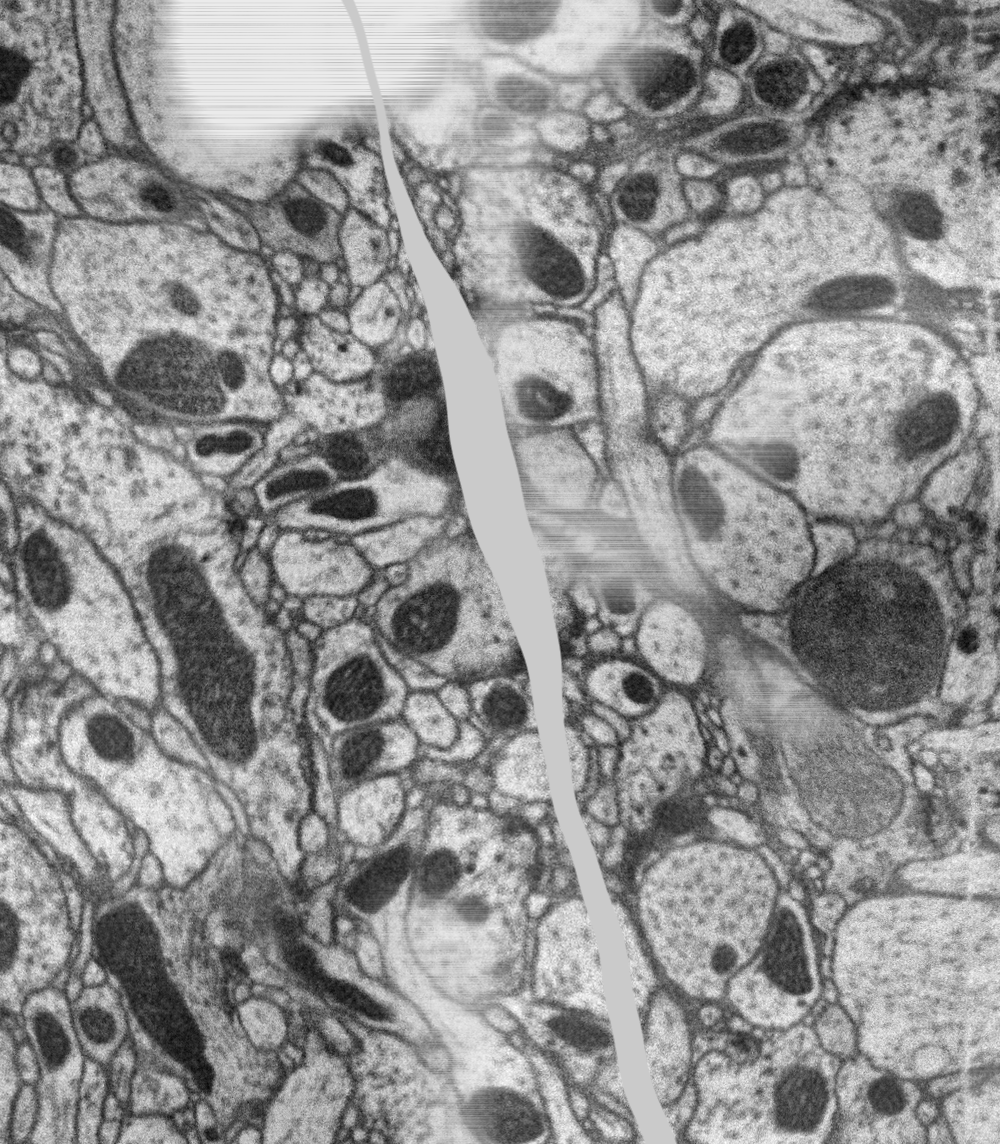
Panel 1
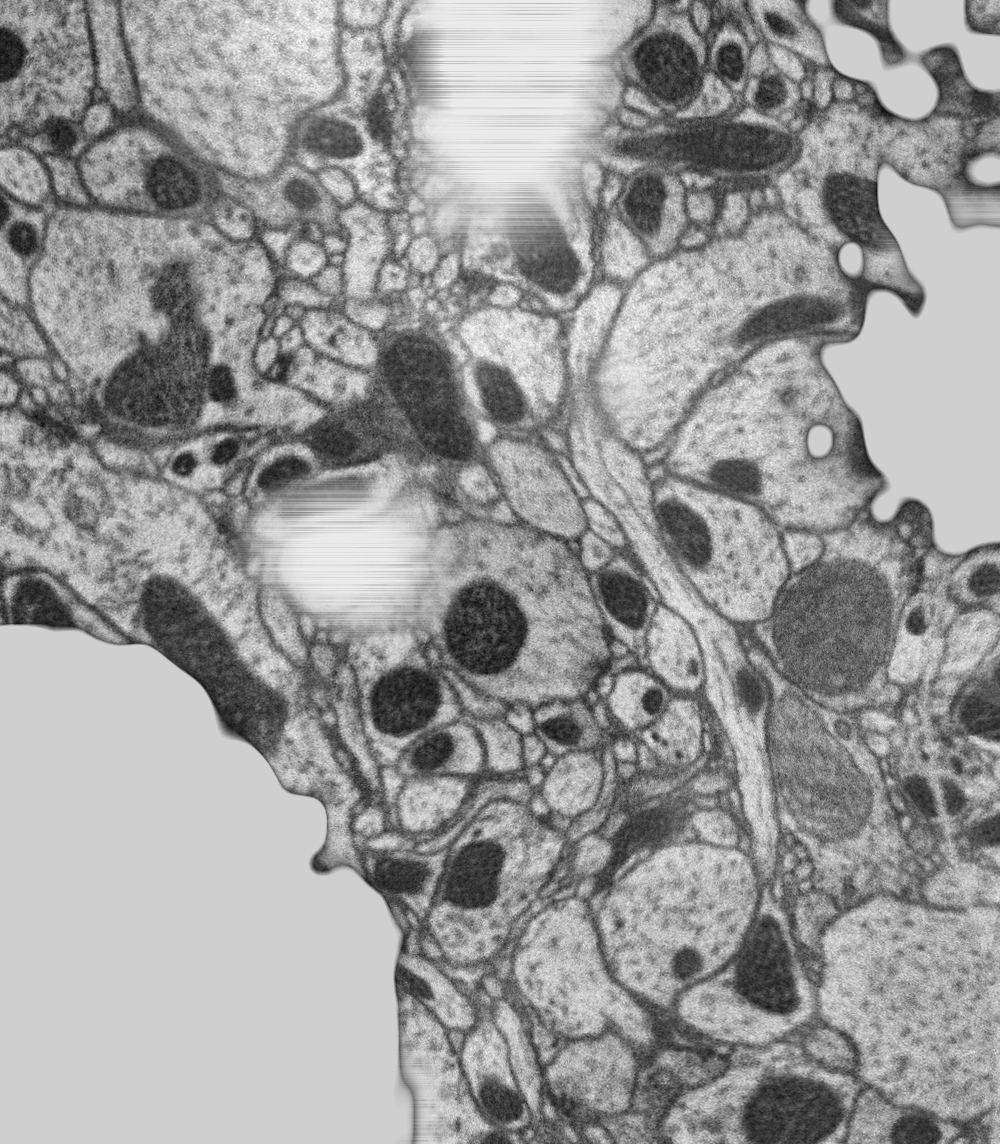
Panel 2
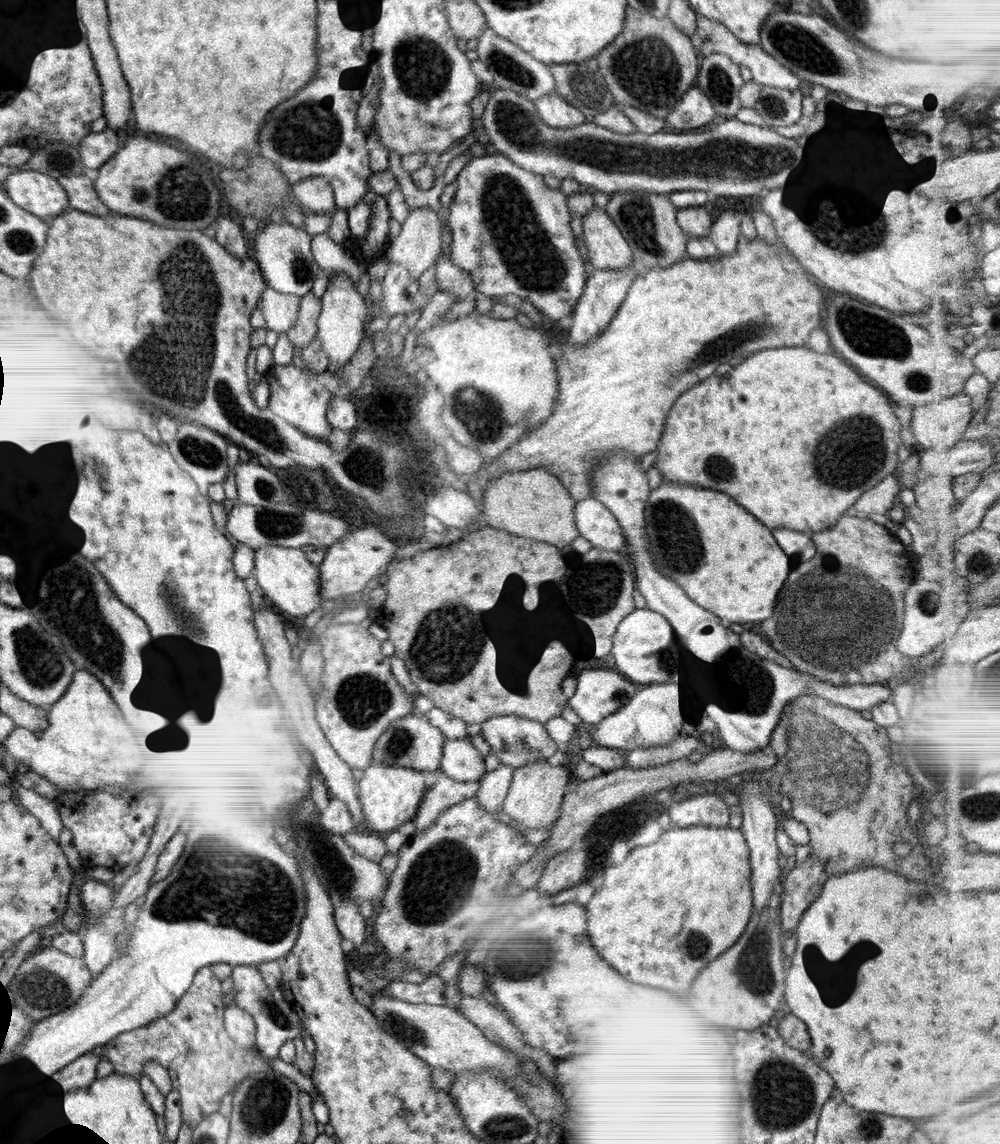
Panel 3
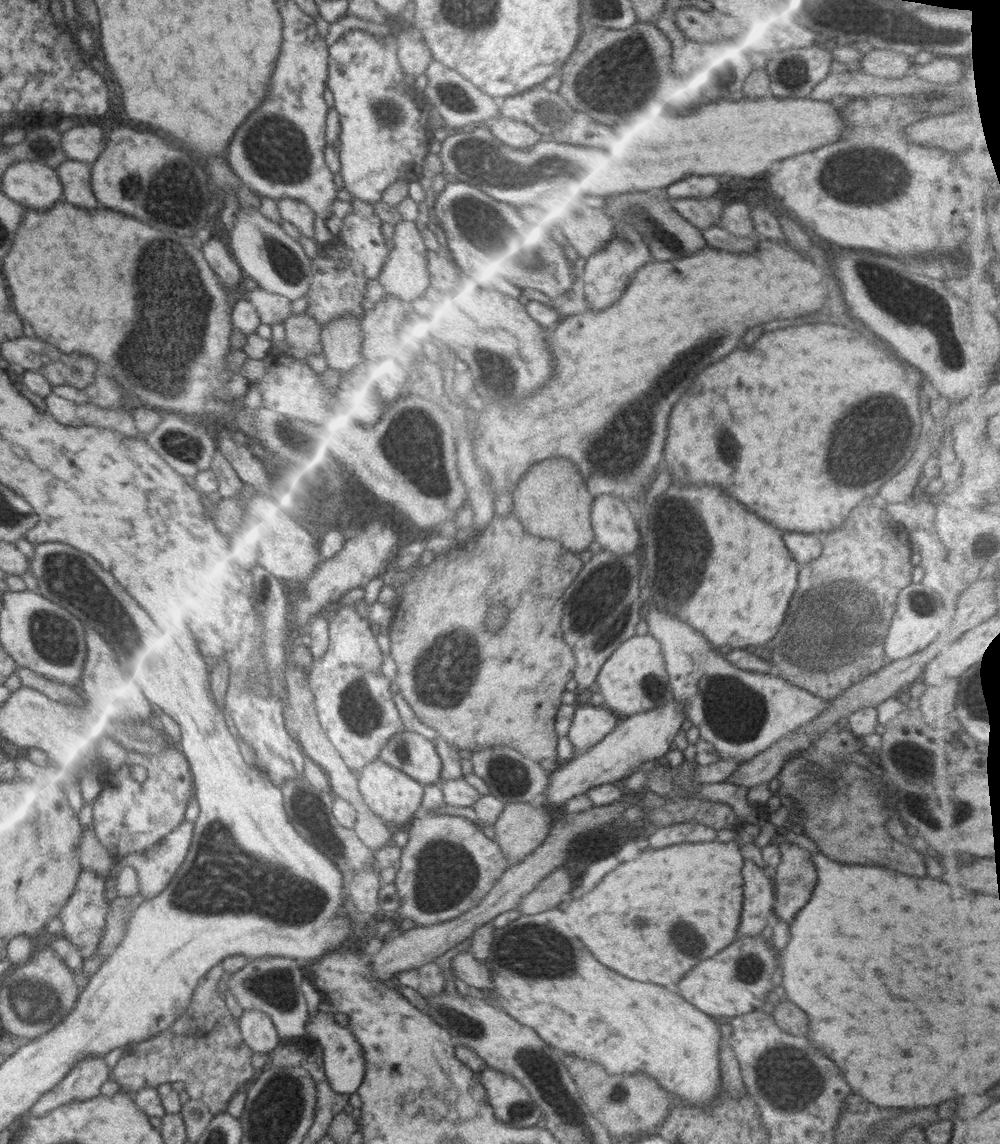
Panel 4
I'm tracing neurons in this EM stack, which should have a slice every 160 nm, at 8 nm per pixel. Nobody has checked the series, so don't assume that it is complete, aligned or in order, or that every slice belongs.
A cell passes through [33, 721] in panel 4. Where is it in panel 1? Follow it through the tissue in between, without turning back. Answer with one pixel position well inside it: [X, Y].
[184, 818]

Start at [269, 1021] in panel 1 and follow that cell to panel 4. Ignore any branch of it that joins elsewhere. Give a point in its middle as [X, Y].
[257, 1027]

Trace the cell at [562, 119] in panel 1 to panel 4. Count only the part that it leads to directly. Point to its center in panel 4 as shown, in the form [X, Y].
[516, 134]

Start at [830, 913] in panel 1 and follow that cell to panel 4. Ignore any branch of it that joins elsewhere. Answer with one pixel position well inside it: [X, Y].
[795, 878]

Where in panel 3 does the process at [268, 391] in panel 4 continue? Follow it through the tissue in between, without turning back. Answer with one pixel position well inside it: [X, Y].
[302, 400]

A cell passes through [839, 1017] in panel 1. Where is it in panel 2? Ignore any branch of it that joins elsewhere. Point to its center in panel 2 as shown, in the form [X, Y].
[826, 1045]

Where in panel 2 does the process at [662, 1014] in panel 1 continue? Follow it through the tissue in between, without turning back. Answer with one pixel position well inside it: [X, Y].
[594, 1076]

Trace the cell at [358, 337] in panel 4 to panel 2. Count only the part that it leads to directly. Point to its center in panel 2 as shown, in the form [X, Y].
[370, 245]

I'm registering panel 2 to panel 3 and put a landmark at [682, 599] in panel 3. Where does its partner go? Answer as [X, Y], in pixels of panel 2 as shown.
[696, 605]

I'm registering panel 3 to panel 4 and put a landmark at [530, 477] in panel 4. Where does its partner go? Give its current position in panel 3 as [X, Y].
[499, 493]

